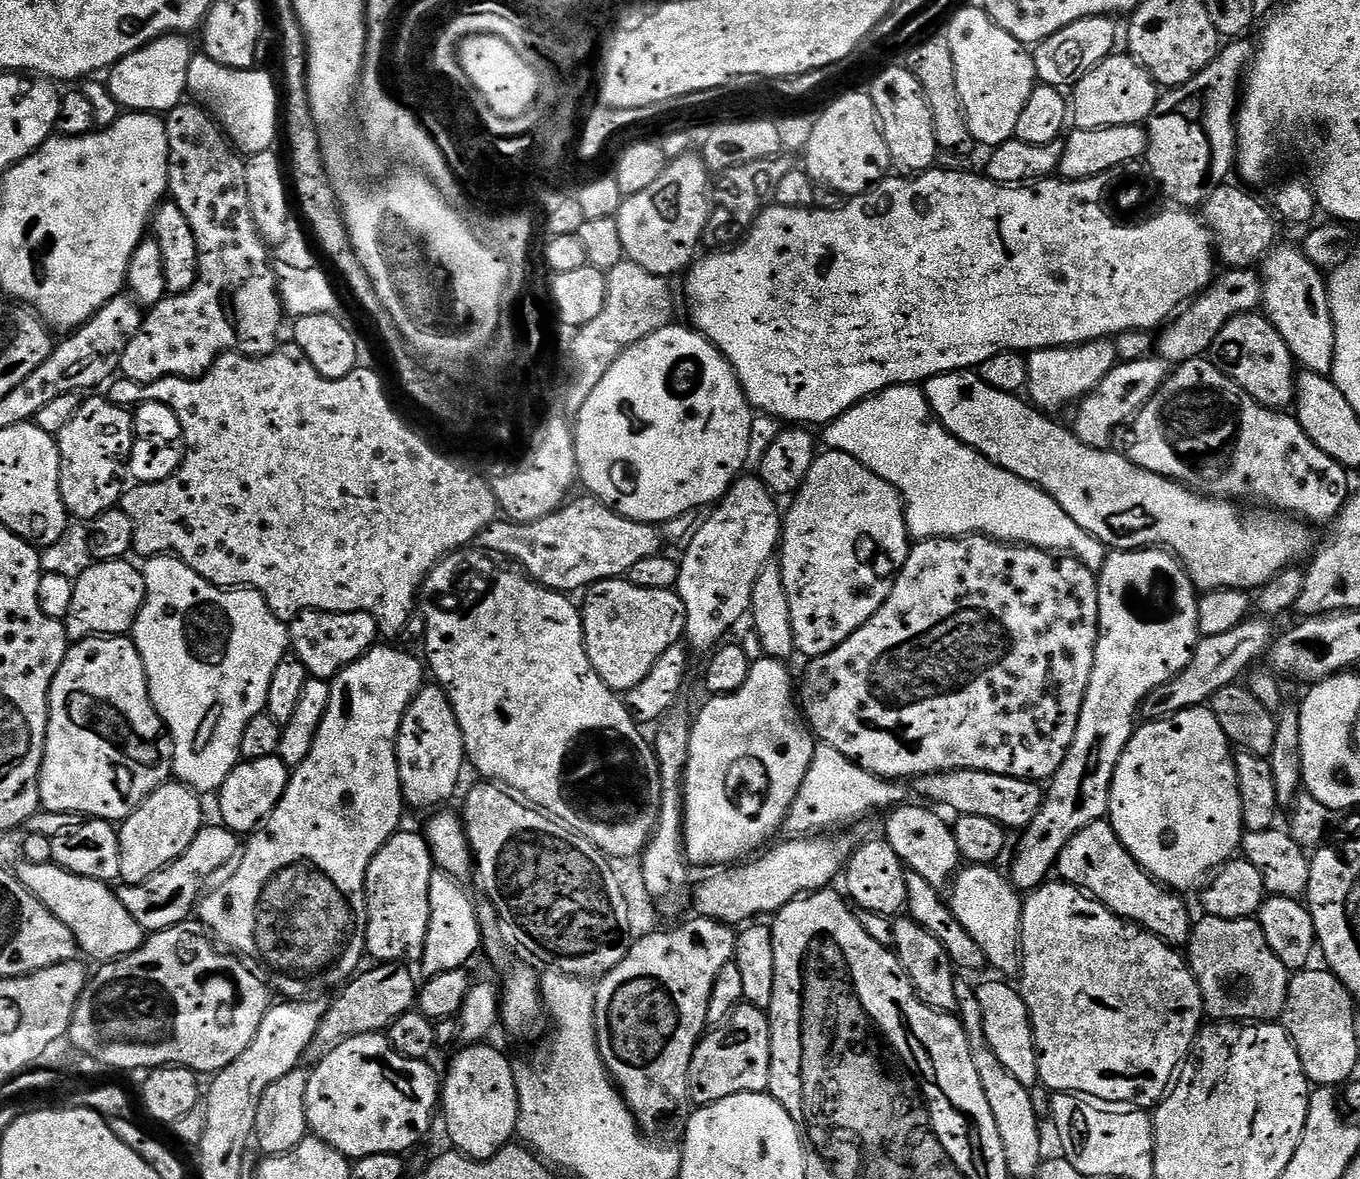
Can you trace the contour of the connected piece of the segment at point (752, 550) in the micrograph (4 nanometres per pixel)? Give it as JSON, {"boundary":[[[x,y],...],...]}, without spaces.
{"boundary":[[[741,475],[728,487],[728,493],[707,513],[708,520],[701,522],[700,529],[693,534],[692,541],[684,552],[684,557],[679,557],[680,573],[674,590],[686,606],[684,630],[687,643],[693,649],[696,647],[700,652],[705,651],[704,653],[715,649],[727,637],[724,635],[743,616],[745,619],[749,615],[751,592],[758,582],[758,576],[768,562],[777,555],[780,547],[782,508],[776,503],[778,503],[777,497],[769,492],[767,486],[760,481],[759,475]]]}

